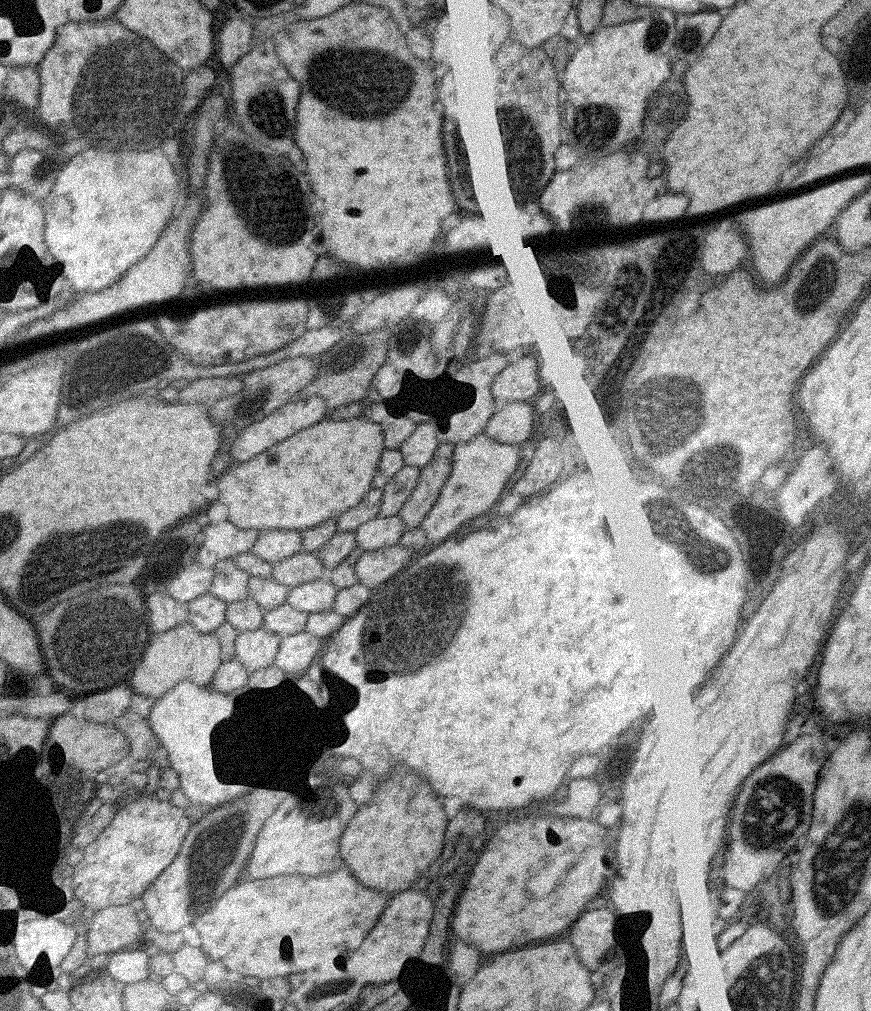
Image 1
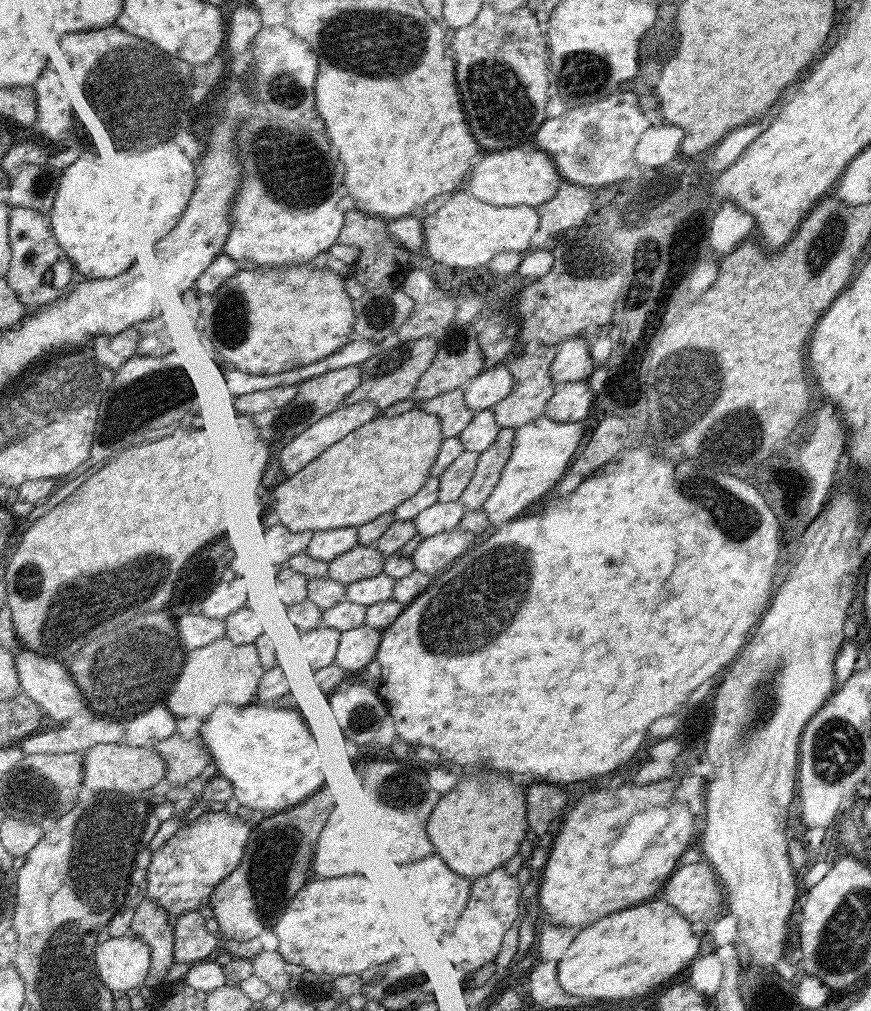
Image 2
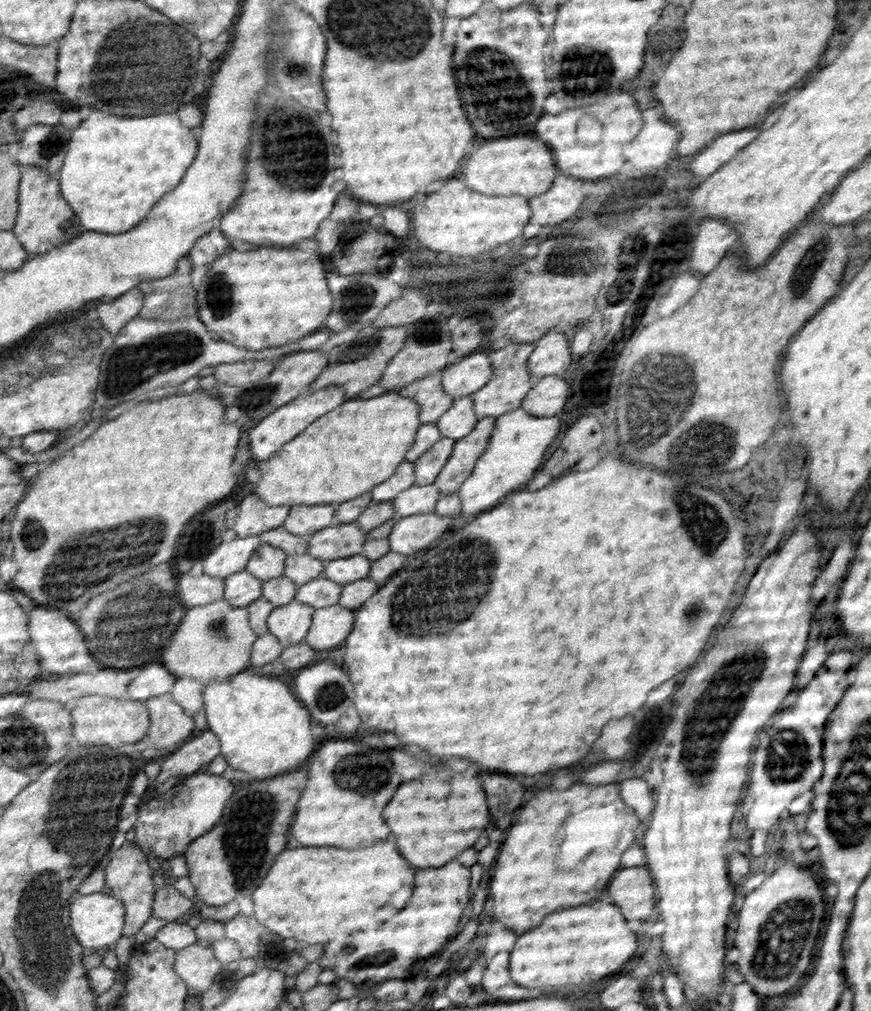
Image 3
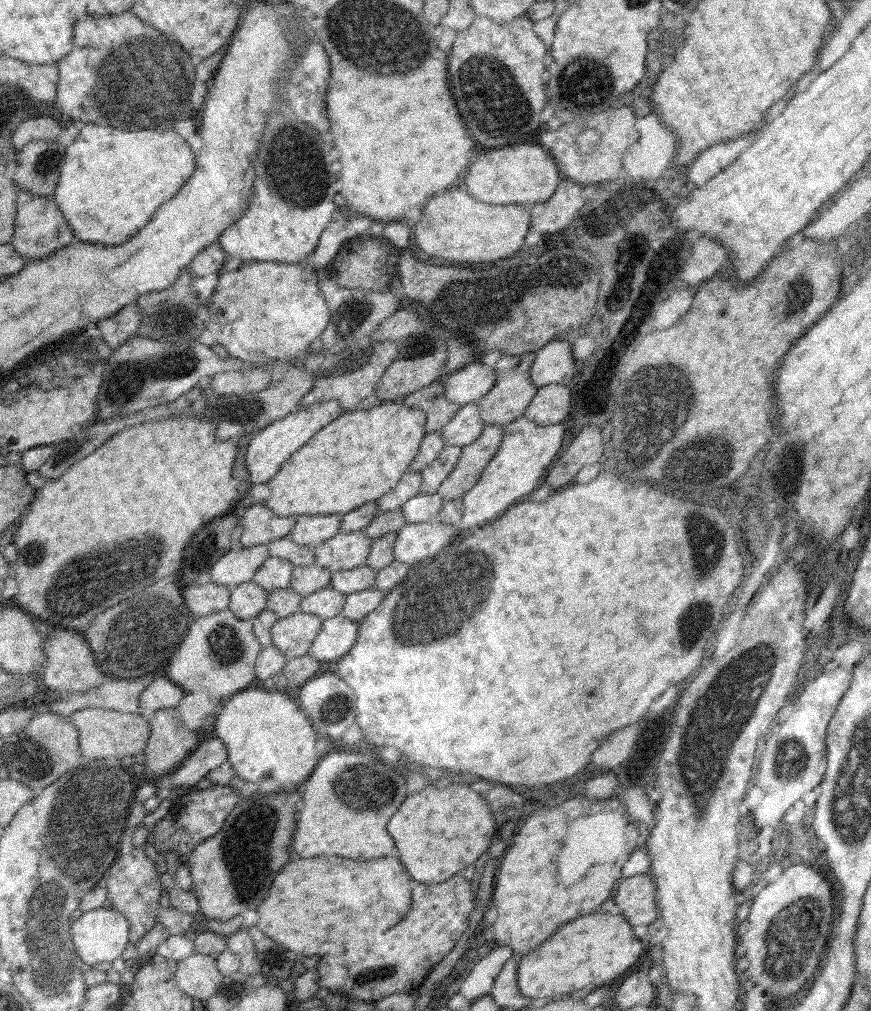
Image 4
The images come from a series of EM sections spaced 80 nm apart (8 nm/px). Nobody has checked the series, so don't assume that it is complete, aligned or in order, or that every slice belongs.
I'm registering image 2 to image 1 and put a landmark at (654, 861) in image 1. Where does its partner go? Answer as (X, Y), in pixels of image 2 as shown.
(750, 807)

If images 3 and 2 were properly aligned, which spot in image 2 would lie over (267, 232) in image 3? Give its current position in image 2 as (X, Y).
(277, 258)

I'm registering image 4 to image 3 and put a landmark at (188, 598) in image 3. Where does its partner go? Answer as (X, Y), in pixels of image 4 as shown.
(190, 610)

